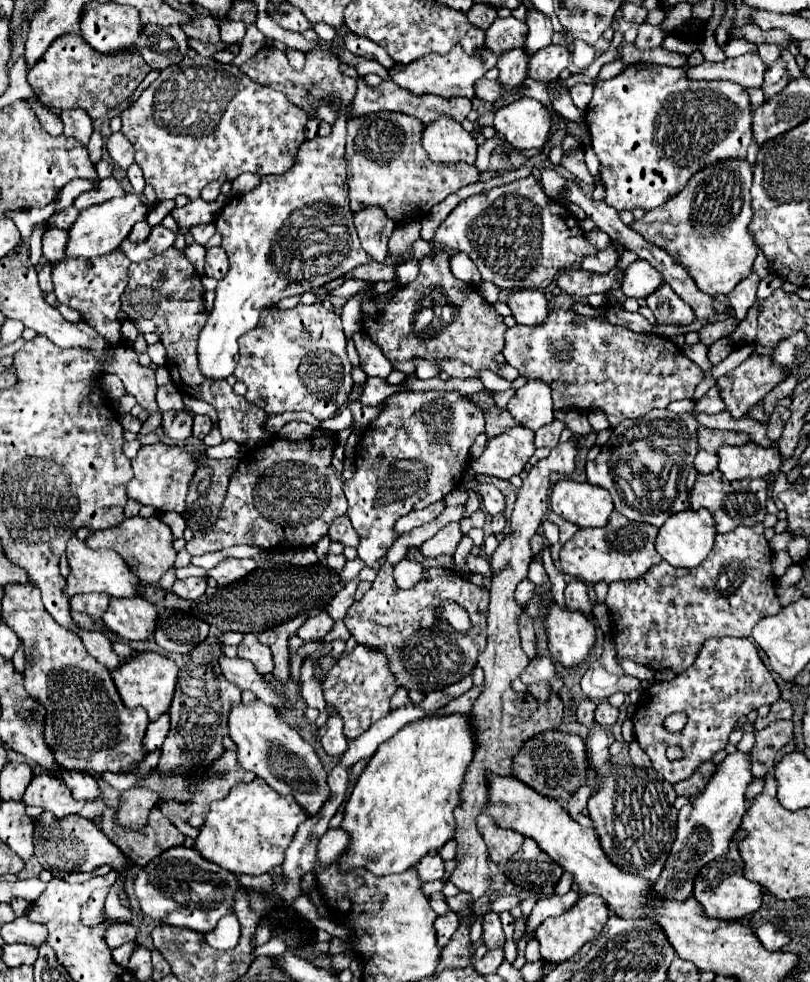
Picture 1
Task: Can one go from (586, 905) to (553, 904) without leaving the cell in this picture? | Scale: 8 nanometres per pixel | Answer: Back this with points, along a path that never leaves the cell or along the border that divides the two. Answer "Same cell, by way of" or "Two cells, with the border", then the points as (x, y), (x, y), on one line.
Two cells, with the border (535, 934), (542, 921), (551, 916), (562, 915), (562, 913), (571, 909), (579, 899), (580, 894)

